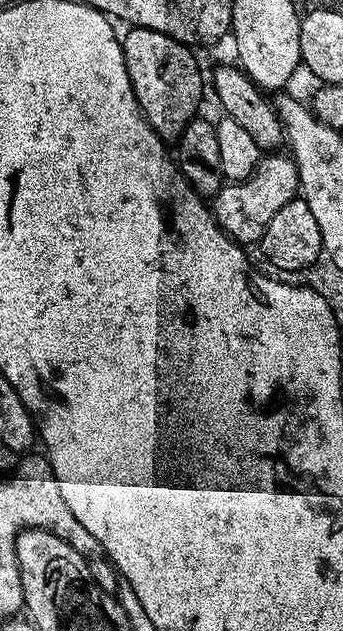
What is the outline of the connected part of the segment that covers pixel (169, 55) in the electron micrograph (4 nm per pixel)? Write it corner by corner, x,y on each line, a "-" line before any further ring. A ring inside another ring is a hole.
131,27
128,35
122,36
125,69
129,73
129,81
133,85
133,93
139,102
139,110
143,112
148,125
158,133
164,141
178,140
179,134
196,118
199,102
203,99
203,75
199,72
199,63
195,60
196,52
186,43
179,43
165,33
157,33
153,29

